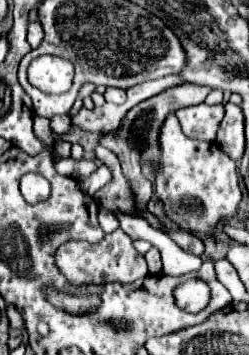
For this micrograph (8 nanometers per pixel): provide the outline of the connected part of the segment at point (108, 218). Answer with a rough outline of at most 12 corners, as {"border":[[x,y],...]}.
{"border":[[101,207],[98,221],[105,234],[119,227],[117,217]]}

